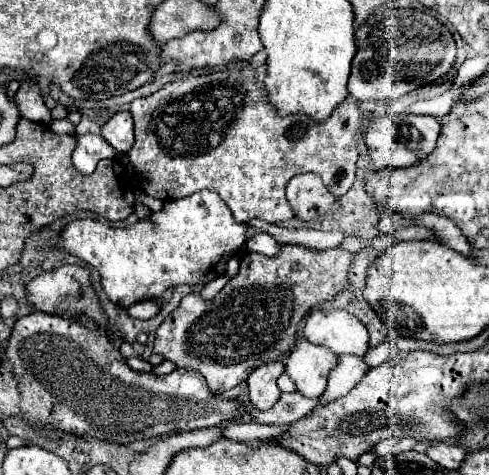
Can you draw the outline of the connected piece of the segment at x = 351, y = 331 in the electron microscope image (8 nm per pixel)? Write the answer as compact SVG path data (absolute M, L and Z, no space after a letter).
M313 310L305 322L303 338L327 346L335 354L365 356L369 348L367 328L343 310Z

